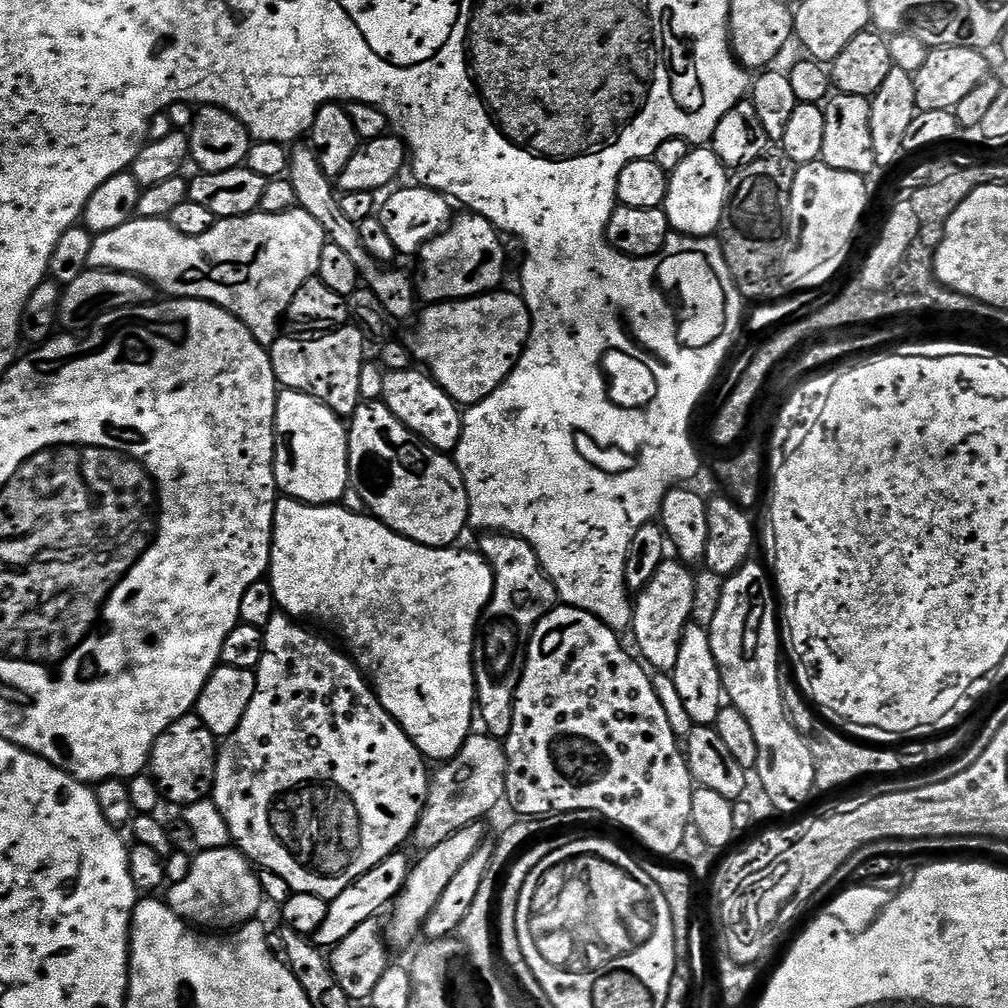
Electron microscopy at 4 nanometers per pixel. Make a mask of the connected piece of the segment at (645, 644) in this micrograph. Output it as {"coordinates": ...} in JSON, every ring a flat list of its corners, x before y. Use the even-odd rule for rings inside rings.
{"coordinates":[[666,558,658,566,658,570,654,570,654,578,650,578,650,582,634,600,630,636,636,639,635,651,649,669,656,668,652,670,660,674,671,674,674,670,682,634,693,619,696,580,692,577,692,572,693,569,679,559]]}

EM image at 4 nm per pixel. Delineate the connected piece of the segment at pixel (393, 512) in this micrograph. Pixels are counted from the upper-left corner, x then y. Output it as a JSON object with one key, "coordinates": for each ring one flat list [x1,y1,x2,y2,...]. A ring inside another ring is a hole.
{"coordinates":[[383,399,365,400,350,417,348,424,348,478,351,487,362,494,367,511,381,520,390,530,410,538,422,546,447,548,455,545,468,522,468,495,455,459,449,453,439,452,418,434,414,434,398,418,394,418]]}

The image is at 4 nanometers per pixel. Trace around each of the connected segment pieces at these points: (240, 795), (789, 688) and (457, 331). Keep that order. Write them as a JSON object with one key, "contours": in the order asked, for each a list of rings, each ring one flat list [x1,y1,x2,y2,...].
{"contours":[[[283,614,272,616,270,622,263,628,264,649,262,662,254,670,256,673,254,698,250,698,250,706,246,706,246,714,242,714,238,730,223,737,219,745,210,798,218,806,218,810,222,810,222,818,226,818,226,826,232,835,232,844,239,848,241,854,252,861,257,869,278,874,278,878,286,878,293,892,318,894,324,900,332,901,356,879,362,878,372,867,382,863,387,856,401,851,407,840,409,843,428,797,430,768,423,754,404,733,399,722,384,709,371,684,364,679,360,667,354,663,347,651,339,647,336,649,330,641,323,640,318,633,311,632,308,628,311,627]],[[788,666,781,667,780,689,792,725,802,733,804,740,810,746,810,754,814,758,814,770,816,771,816,788,819,791,832,792,835,788,842,787,843,784,852,784,855,780,862,779,863,776,888,776,887,778,892,778,905,770,923,769,925,767,924,759,932,760,928,762,943,762,955,756,970,740,970,732,964,728,956,728,953,732,938,737,937,740,926,741,924,748,922,745,916,744,913,748,906,749,904,756,892,748,871,748,868,744,847,740,842,733,835,732,830,725,816,720,815,714,817,715,817,713,814,711,813,705,806,699,802,688,802,693,800,693,799,686,792,681,792,672]],[[504,291,486,292,482,296,472,296,469,300,436,302,428,306,424,313,419,313,421,316,416,324,416,333,410,339,412,359,417,365,423,366,428,375,438,382,438,386,442,386,442,390,446,390,446,394,450,394,450,398,461,406,477,404,494,394,494,390,506,382,528,346,532,333,530,310,523,295]]]}

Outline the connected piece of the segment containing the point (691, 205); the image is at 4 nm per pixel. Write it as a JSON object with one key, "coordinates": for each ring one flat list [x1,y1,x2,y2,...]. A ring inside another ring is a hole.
{"coordinates":[[696,146,688,157,668,177,668,197,664,200,664,213,673,233,681,236,711,237,719,233,724,208,730,195,730,172,716,153,708,146]]}

